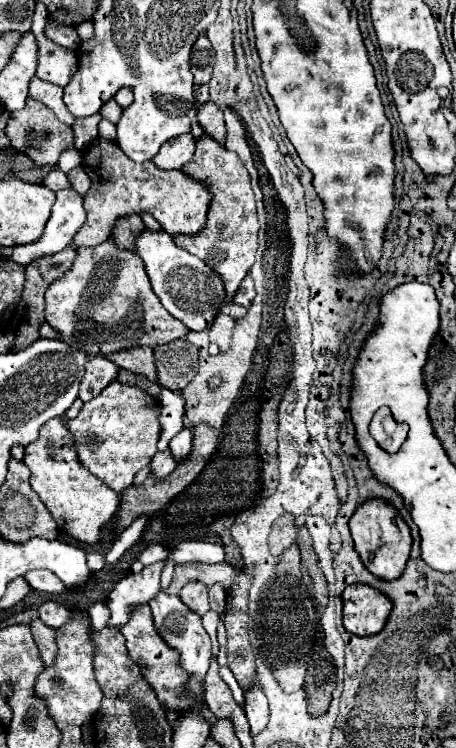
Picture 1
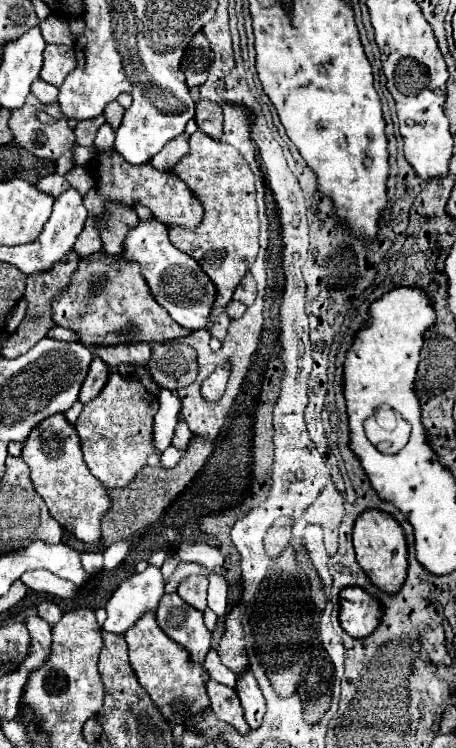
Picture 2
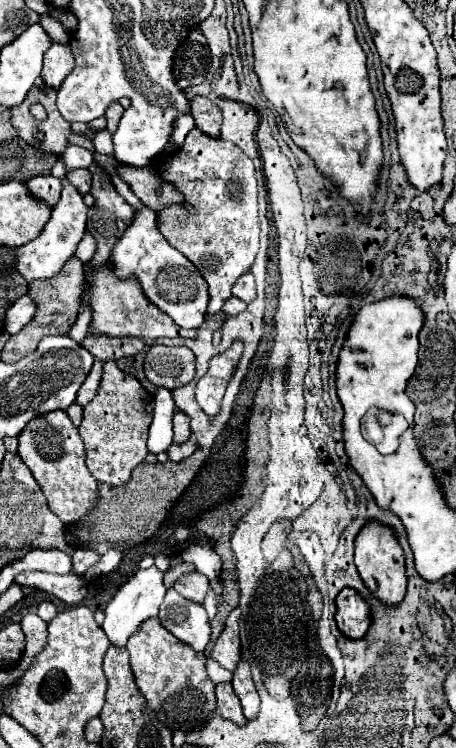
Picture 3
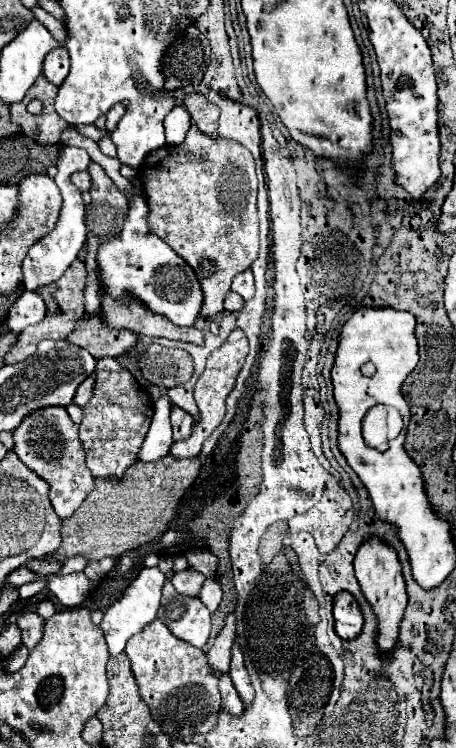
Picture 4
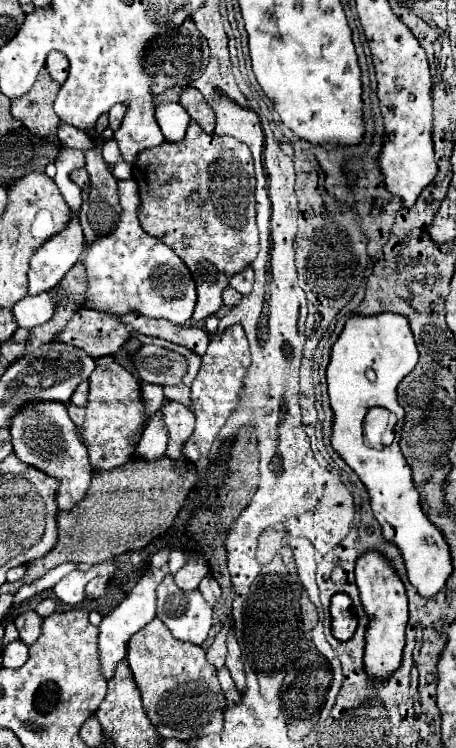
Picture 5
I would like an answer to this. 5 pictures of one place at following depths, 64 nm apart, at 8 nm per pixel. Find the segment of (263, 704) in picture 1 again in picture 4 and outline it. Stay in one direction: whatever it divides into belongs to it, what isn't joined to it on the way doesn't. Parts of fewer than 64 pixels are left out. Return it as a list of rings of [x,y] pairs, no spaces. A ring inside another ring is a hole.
[[[234,644],[232,646],[232,660],[230,660],[230,670],[228,670],[232,682],[234,682],[234,688],[238,690],[244,706],[250,706],[252,700],[254,700],[254,688],[250,684],[250,676],[248,676],[248,670],[244,666],[244,658],[242,658],[242,650]]]

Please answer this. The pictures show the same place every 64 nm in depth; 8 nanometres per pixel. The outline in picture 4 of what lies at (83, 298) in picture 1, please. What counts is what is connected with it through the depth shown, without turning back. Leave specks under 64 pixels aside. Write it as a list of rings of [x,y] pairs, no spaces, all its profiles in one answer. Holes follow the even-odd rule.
[[[102,298],[102,312],[104,320],[112,324],[114,328],[128,328],[140,336],[162,336],[170,340],[190,342],[196,346],[204,344],[204,332],[190,326],[190,328],[176,328],[170,320],[164,320],[164,316],[152,316],[148,308],[142,304],[136,304],[136,300],[126,298],[122,304],[116,300],[104,300]]]

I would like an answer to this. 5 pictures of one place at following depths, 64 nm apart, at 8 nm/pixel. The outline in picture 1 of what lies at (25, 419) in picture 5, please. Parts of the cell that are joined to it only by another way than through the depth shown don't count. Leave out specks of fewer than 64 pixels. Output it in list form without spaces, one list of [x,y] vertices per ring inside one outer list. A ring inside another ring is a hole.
[[[52,418],[40,428],[40,436],[24,448],[24,464],[32,472],[30,484],[34,492],[50,510],[58,528],[84,544],[98,542],[100,528],[114,516],[120,494],[110,490],[100,478],[92,476],[82,466],[72,434],[64,428],[62,418]]]

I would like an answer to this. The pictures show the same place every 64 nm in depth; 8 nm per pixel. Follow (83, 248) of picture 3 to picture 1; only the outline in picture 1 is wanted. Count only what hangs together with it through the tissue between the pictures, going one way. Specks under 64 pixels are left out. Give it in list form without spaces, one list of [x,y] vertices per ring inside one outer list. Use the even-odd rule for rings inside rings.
[[[94,140],[82,152],[82,168],[92,178],[90,192],[83,197],[83,206],[86,208],[86,222],[80,232],[74,236],[74,248],[92,248],[102,244],[112,232],[112,224],[116,218],[126,214],[142,214],[150,212],[160,226],[168,234],[196,234],[206,224],[208,214],[208,200],[210,194],[206,192],[204,184],[196,180],[188,180],[180,170],[160,170],[152,162],[136,164],[116,148],[116,142],[110,140]]]

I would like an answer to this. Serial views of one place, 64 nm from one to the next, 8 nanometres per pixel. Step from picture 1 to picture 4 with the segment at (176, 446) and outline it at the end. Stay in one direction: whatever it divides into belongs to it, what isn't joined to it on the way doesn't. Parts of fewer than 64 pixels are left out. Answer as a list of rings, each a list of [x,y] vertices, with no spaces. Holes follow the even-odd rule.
[[[172,406],[172,412],[170,412],[170,420],[172,420],[172,432],[174,432],[174,442],[178,440],[184,440],[192,434],[192,424],[194,424],[194,418],[184,412],[182,408],[176,408]]]

